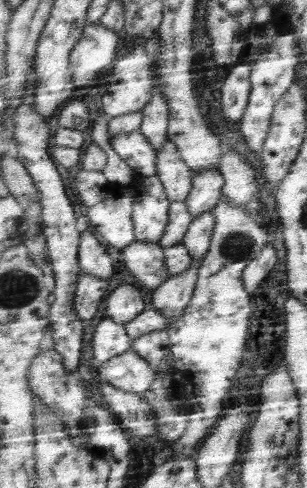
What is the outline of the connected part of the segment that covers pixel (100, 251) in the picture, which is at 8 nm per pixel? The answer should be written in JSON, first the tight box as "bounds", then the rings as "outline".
{"bounds":[80,228,115,280],"outline":[[[92,228],[83,232],[80,262],[84,273],[110,280],[115,275],[115,257],[115,252],[105,248]]]}

